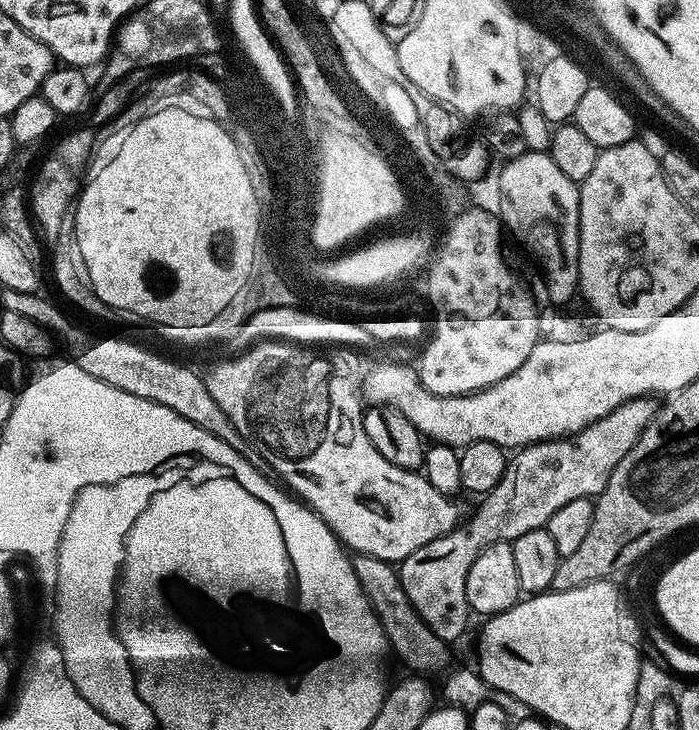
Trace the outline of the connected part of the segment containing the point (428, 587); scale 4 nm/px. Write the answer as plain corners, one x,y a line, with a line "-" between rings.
639,396
616,408
606,418
586,426
574,436
566,436
558,440
543,440
538,444
527,444
509,459
508,469
502,474
498,486
483,497
484,500
476,508
472,517
465,519
453,532
447,532
442,538
434,538
434,542
426,542
426,546
414,550
405,560
399,561
398,571
402,590
406,590
406,598
418,610
418,614
438,634
438,638
455,642
468,628
470,609
466,602
466,574
470,574
470,566
474,566
474,558
486,550
486,546
494,546
494,542
514,541
522,538
529,530
538,530
548,525
550,518
566,502
574,502
574,498
592,500
610,482
610,474
622,462
622,458
638,442
638,438
646,430
658,411
658,404
651,396

